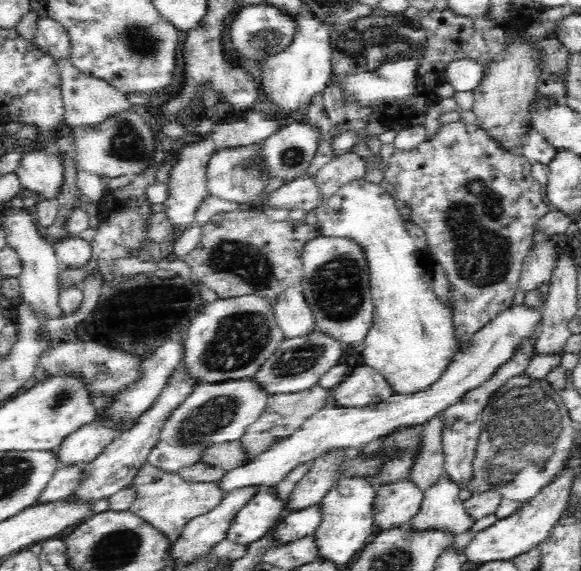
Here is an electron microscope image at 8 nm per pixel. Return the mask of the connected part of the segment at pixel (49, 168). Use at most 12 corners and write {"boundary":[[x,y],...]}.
{"boundary":[[26,153],[17,171],[23,189],[53,201],[66,182],[64,162]]}

